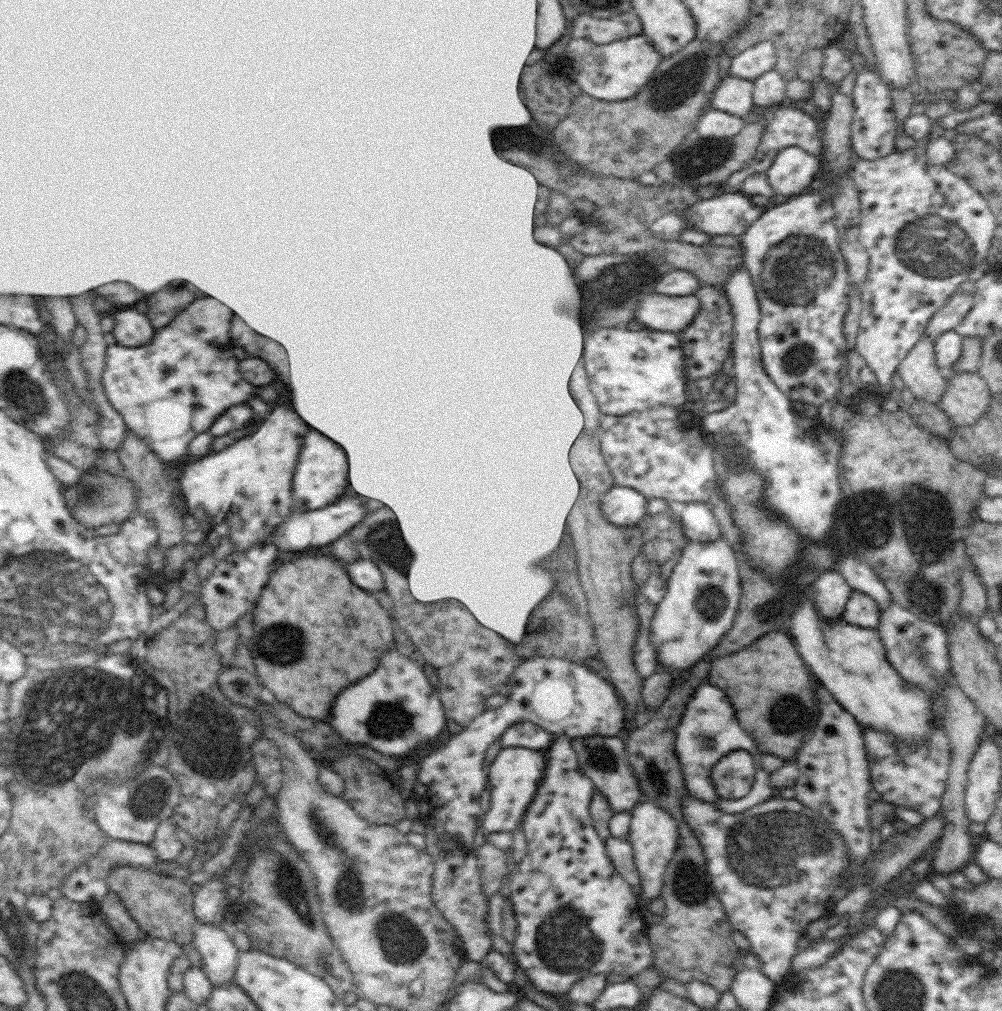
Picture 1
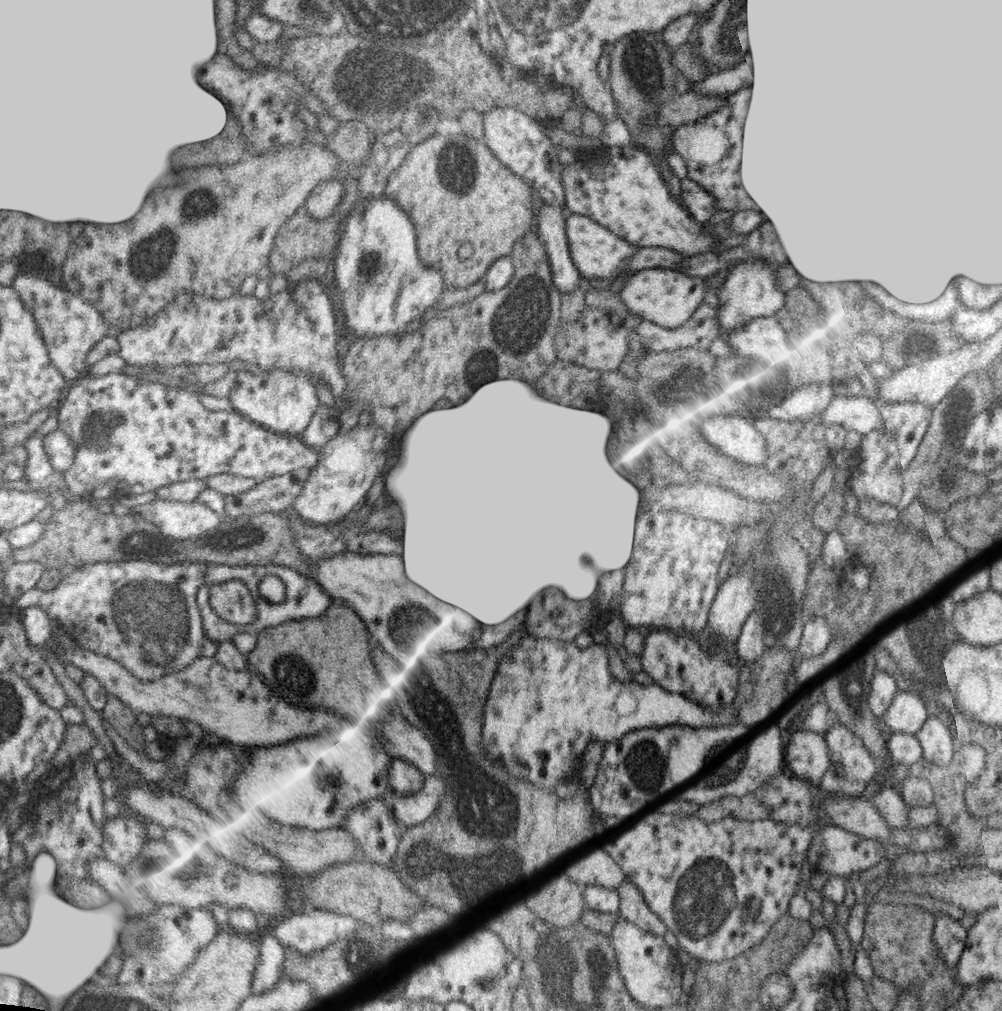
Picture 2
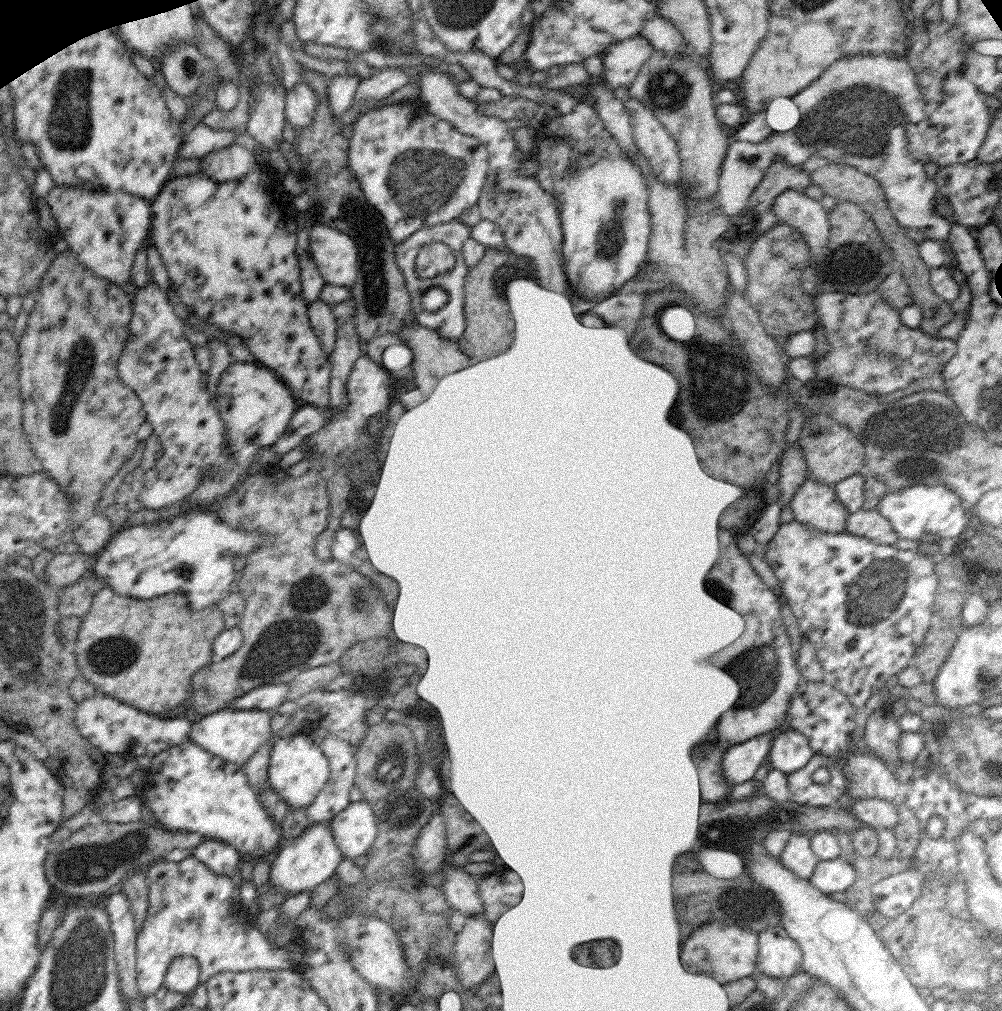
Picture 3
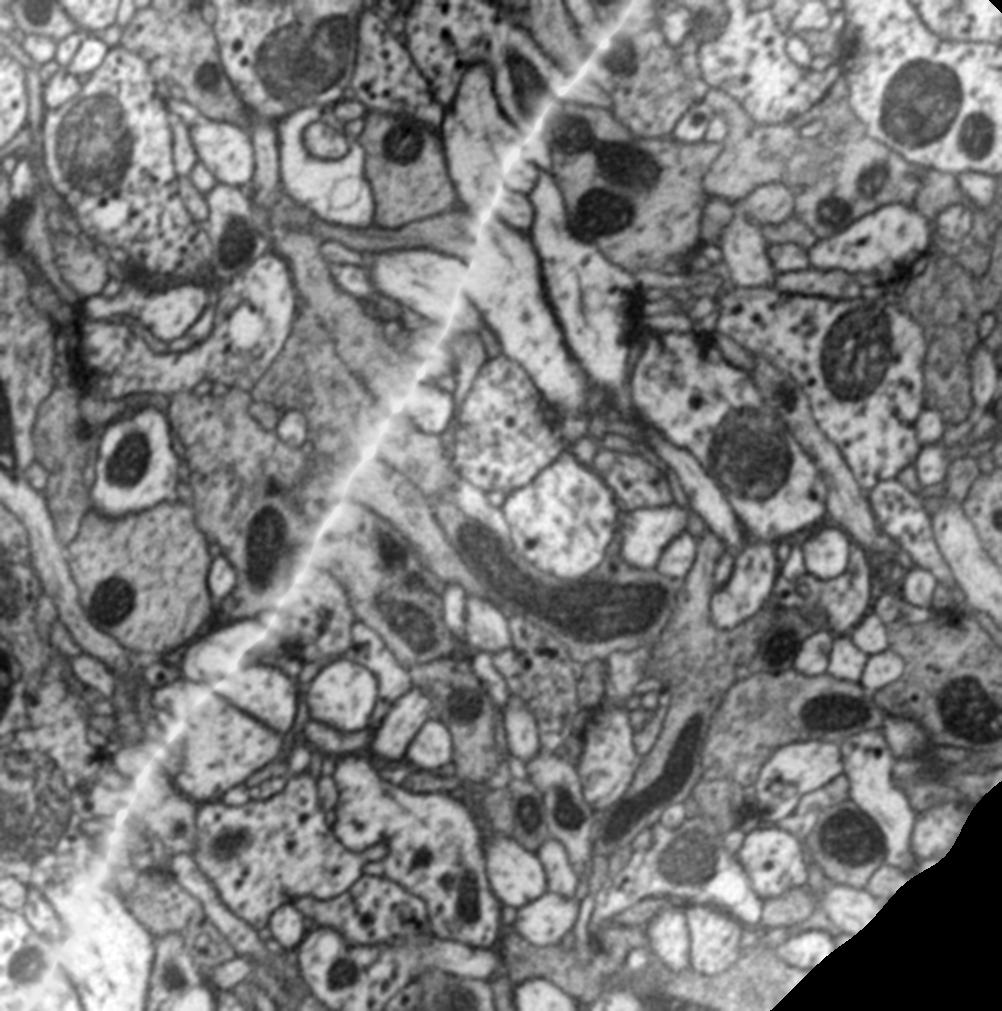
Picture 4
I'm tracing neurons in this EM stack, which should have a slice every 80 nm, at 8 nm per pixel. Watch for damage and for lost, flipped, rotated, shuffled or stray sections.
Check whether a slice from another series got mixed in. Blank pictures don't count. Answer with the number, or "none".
none

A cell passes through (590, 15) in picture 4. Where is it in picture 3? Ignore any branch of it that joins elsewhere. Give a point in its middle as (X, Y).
(868, 106)

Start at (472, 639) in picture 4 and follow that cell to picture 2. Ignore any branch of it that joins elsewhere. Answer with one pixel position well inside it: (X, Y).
(734, 436)

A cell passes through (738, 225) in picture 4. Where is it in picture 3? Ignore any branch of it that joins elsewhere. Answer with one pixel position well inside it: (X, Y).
(815, 505)

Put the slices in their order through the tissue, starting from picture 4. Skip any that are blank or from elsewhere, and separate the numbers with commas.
4, 1, 2, 3

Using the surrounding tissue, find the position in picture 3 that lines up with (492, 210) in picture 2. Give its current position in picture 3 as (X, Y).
(163, 668)

